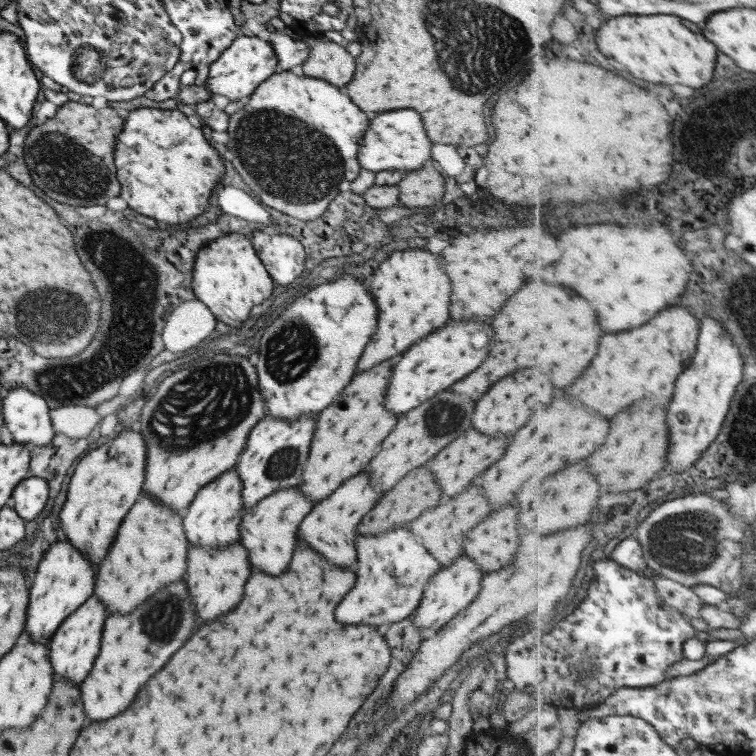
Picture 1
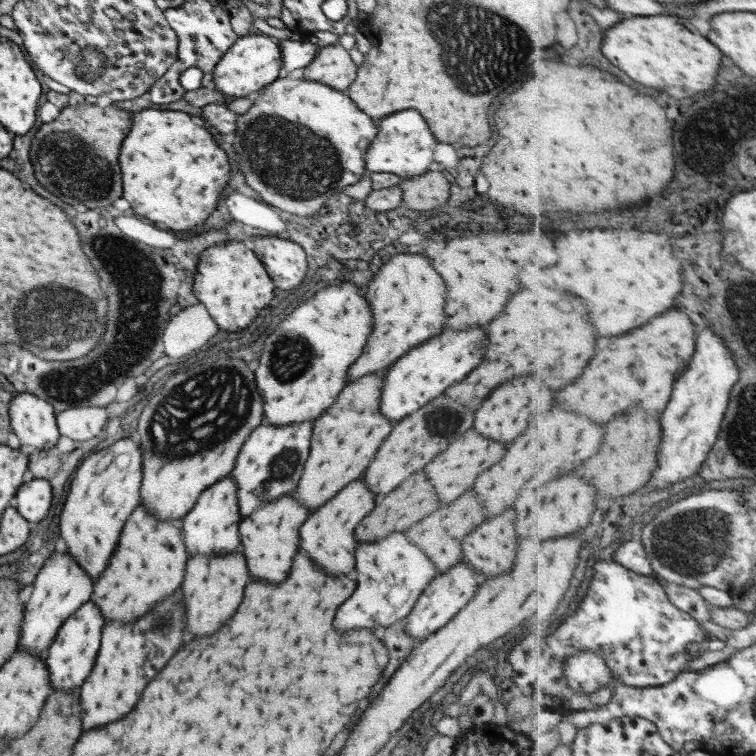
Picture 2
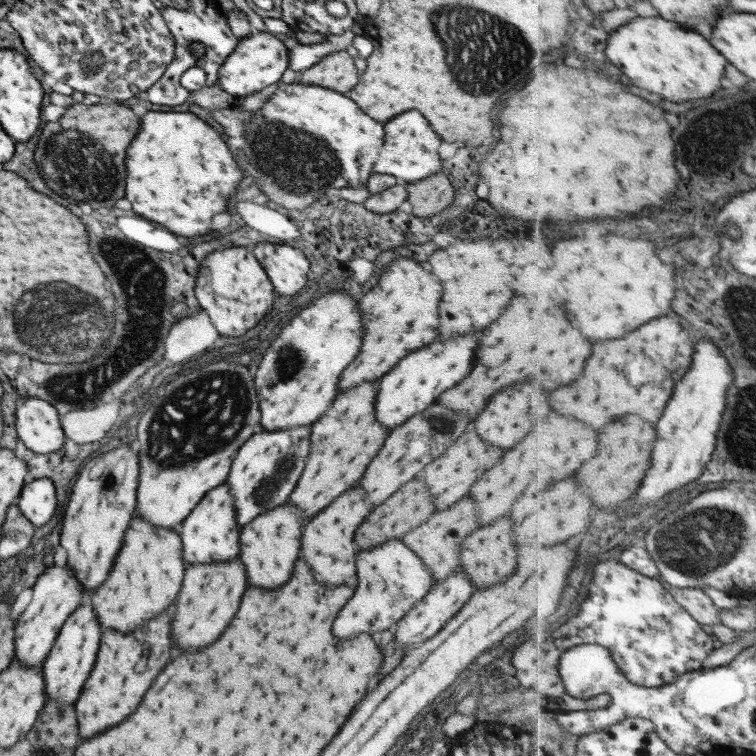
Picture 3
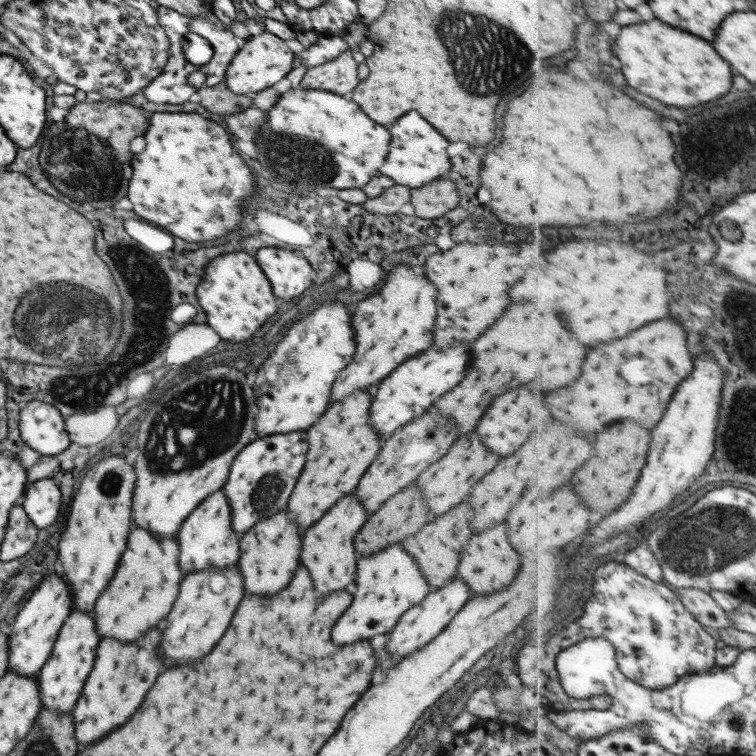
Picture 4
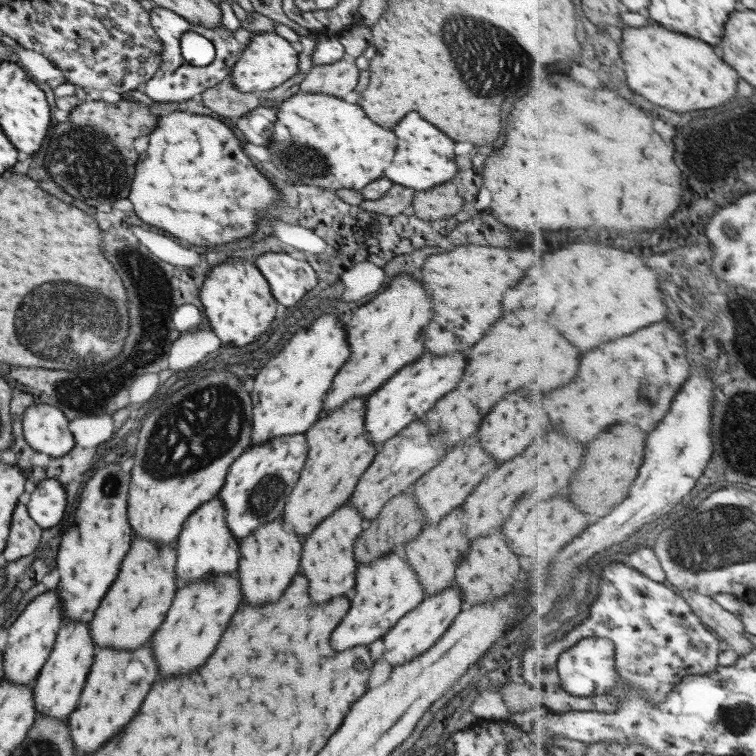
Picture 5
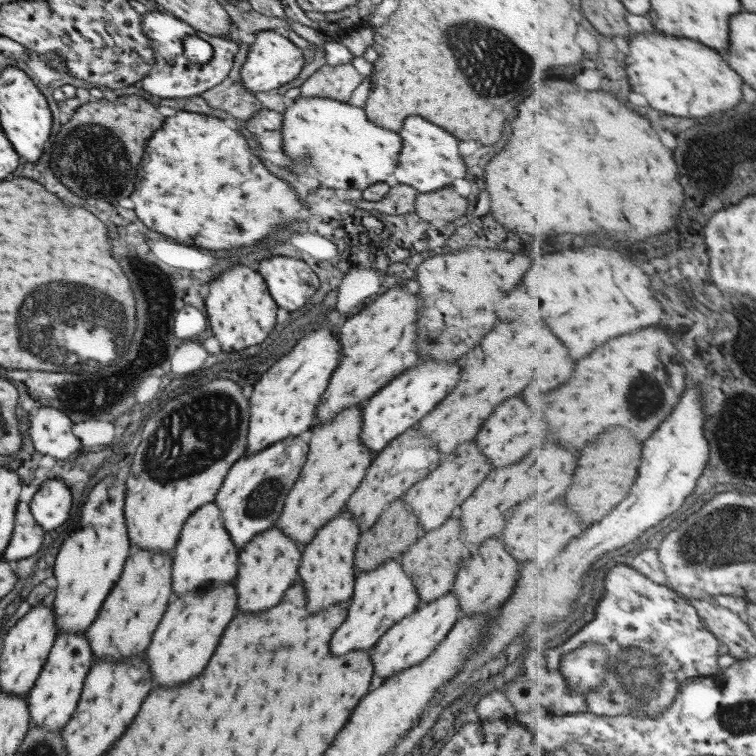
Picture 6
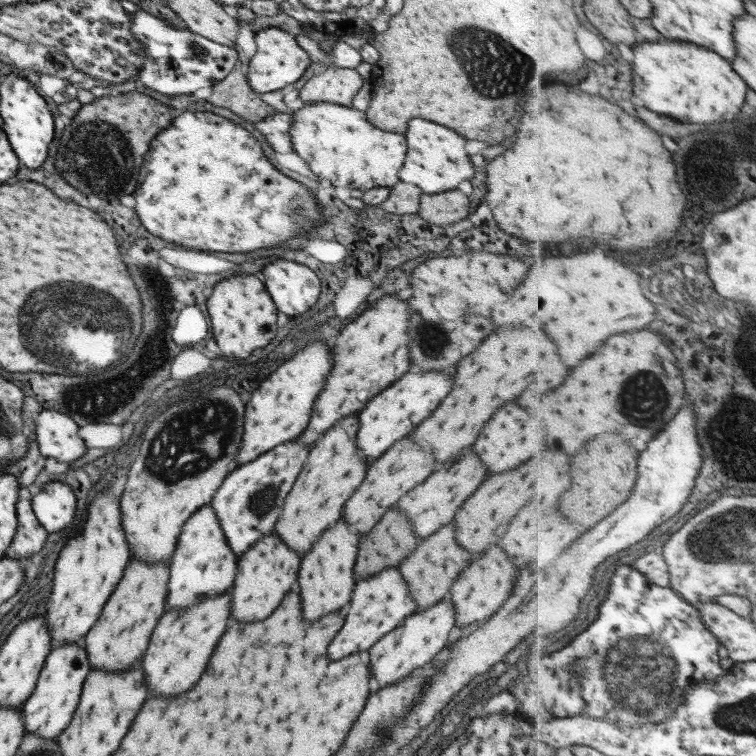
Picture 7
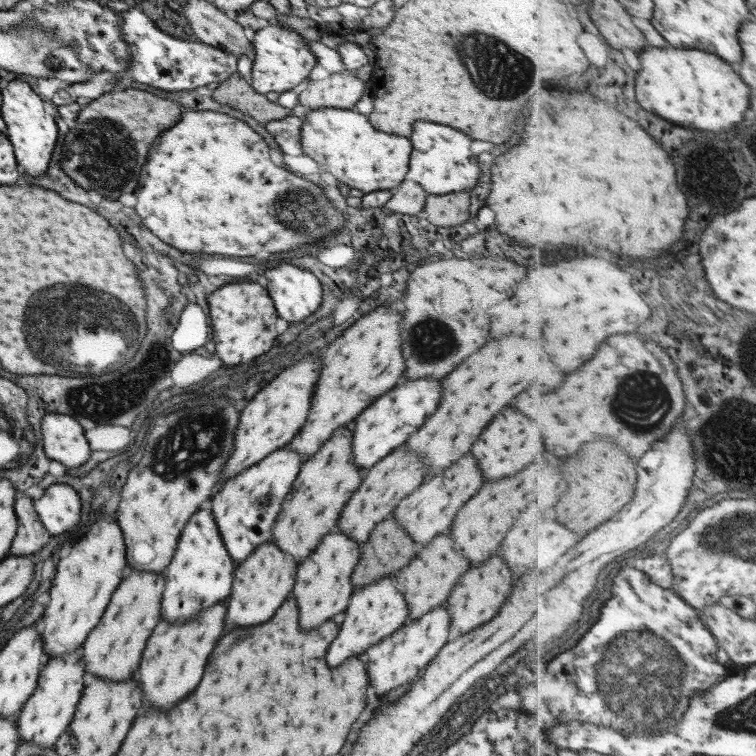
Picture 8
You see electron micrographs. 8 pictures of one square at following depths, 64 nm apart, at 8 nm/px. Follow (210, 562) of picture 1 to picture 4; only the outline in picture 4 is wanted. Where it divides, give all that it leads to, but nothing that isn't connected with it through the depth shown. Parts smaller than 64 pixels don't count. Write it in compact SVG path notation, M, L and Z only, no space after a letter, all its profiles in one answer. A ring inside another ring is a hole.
M237 564L221 569L204 569L191 572L181 581L180 594L172 612L166 618L166 630L162 636L162 650L166 664L186 664L206 656L226 632L240 600L244 598L244 582Z

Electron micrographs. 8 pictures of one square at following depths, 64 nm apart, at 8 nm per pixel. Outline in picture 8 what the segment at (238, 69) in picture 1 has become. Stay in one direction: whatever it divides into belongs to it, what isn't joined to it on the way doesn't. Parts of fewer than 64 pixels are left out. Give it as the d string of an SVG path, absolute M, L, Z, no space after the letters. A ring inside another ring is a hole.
M280 20L264 23L250 42L256 52L249 81L256 92L266 95L268 92L284 92L298 87L298 84L310 76L317 63L316 57L307 46L308 41L296 31L290 31Z

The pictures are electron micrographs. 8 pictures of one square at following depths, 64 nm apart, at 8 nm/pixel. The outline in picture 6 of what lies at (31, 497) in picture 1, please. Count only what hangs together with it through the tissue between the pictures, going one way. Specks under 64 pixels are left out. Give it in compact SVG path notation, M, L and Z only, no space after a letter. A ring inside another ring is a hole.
M48 479L39 486L29 507L37 524L45 532L50 532L68 520L72 494L64 482Z

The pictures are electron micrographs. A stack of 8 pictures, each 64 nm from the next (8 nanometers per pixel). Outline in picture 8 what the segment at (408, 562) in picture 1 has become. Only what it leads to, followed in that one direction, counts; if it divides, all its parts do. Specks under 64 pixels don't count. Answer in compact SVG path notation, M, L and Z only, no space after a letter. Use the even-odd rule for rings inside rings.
M396 575L386 576L374 584L354 589L344 614L339 618L340 628L336 640L330 644L326 660L334 668L350 656L364 657L377 642L396 632L409 618L409 604L396 584Z

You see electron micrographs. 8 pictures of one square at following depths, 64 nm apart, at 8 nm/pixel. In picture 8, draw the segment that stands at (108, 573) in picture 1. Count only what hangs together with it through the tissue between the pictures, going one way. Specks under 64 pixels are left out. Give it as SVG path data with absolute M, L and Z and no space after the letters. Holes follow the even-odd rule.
M132 570L130 576L122 580L112 593L110 602L100 619L100 622L90 631L81 645L80 651L85 664L85 672L90 676L103 679L130 678L132 672L139 668L142 652L154 626L160 622L160 600L164 592L164 572L138 572Z

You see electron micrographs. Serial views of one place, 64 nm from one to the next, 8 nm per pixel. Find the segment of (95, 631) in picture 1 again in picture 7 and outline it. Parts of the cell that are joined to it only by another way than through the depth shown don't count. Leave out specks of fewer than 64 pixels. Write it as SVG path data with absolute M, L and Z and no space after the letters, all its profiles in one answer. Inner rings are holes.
M62 643L60 648L53 648L40 671L33 693L21 707L25 732L41 736L42 739L56 739L73 719L84 681L91 669L82 644Z

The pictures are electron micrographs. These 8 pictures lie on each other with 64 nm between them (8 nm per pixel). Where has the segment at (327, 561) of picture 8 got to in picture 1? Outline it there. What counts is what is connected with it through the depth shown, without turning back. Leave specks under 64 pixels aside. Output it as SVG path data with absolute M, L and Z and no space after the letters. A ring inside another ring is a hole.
M360 472L358 476L346 480L346 484L342 484L342 488L334 490L330 498L326 498L314 506L314 510L302 520L302 524L299 526L299 536L304 542L308 542L314 550L318 550L326 560L330 560L332 564L350 568L357 557L358 524L376 506L378 498L380 498L380 490L370 486L370 478L366 472Z

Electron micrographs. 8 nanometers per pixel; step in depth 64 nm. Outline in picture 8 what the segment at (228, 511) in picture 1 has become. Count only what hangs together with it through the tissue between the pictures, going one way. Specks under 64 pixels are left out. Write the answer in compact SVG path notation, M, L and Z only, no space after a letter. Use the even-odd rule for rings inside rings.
M199 509L184 526L176 553L164 570L166 572L166 590L164 590L164 596L162 596L162 618L172 618L172 620L168 620L170 624L172 622L183 623L193 619L205 608L226 601L232 590L235 567L233 558L224 548L224 542L222 542L222 537L218 532L213 512L209 509Z

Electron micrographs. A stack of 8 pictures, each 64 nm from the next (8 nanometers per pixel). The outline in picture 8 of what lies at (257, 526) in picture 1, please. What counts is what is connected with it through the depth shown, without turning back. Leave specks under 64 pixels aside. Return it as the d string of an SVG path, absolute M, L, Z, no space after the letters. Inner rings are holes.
M271 540L268 544L260 544L254 552L248 555L246 560L243 560L235 567L234 582L232 590L227 598L228 614L226 614L226 630L228 628L246 628L246 626L256 626L262 622L268 622L276 610L282 606L282 602L292 595L292 588L296 579L298 564L290 555L284 554L280 548L276 548L276 544Z

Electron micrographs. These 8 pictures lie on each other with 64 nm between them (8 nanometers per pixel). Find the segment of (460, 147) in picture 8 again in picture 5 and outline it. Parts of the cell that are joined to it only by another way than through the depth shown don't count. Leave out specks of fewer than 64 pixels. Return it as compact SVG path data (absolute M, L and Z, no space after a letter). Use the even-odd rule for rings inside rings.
M410 112L398 122L398 128L392 130L398 136L398 146L394 153L394 160L385 172L385 177L396 184L402 184L415 191L425 191L439 184L452 180L458 172L454 162L454 142L442 134L436 126L422 120L418 112Z

